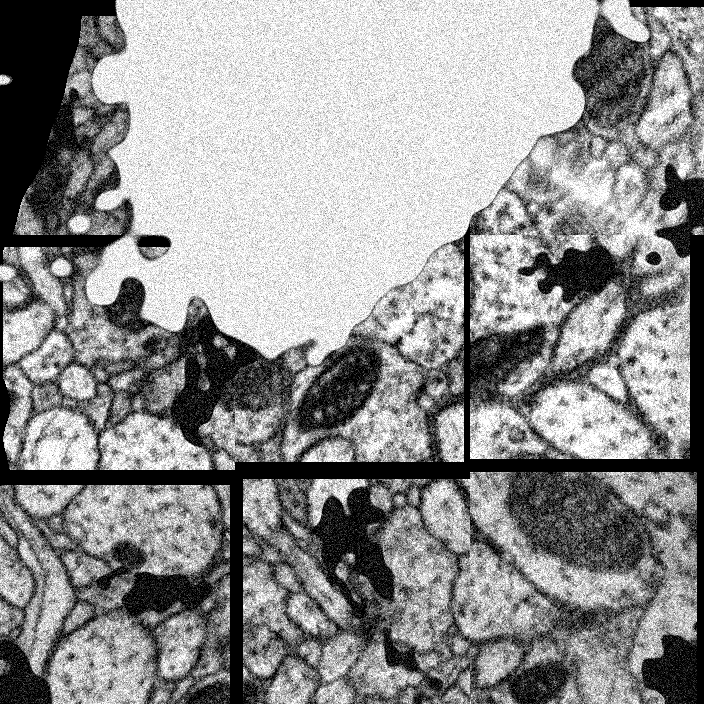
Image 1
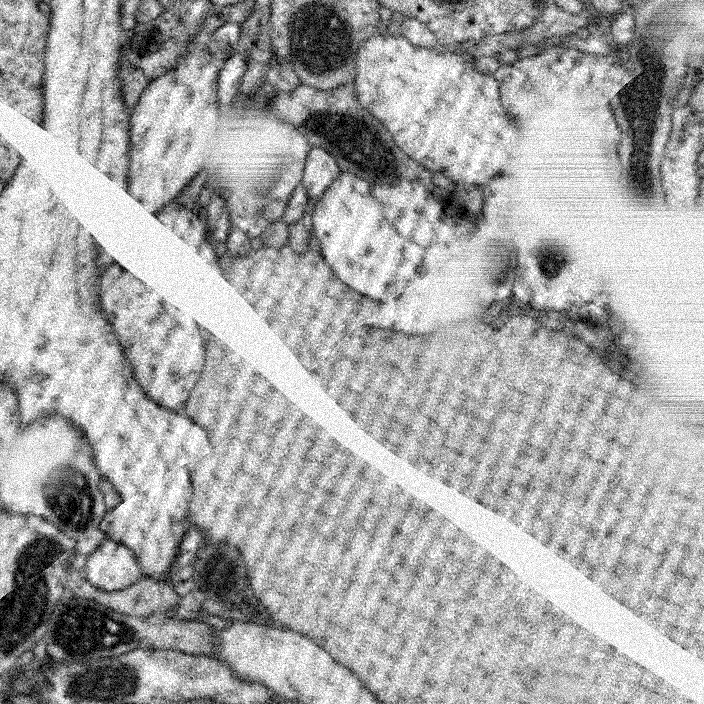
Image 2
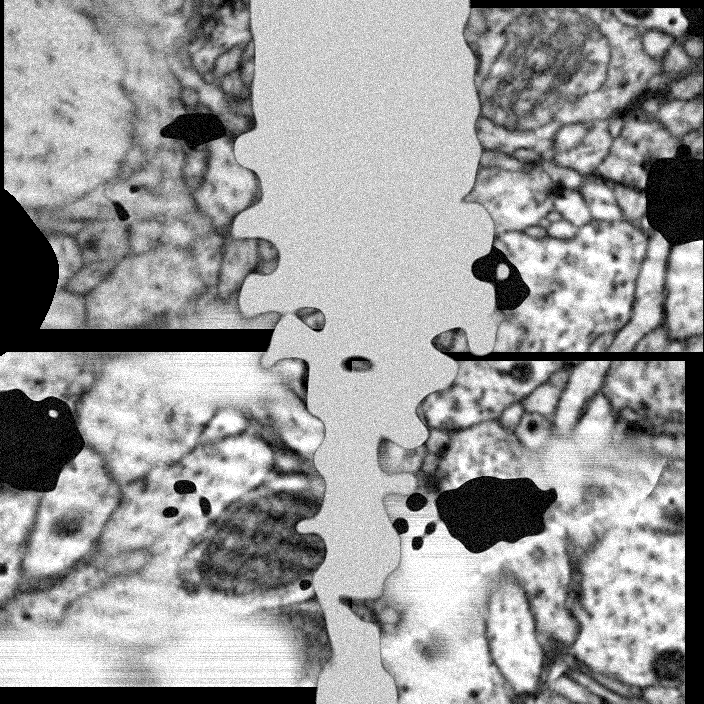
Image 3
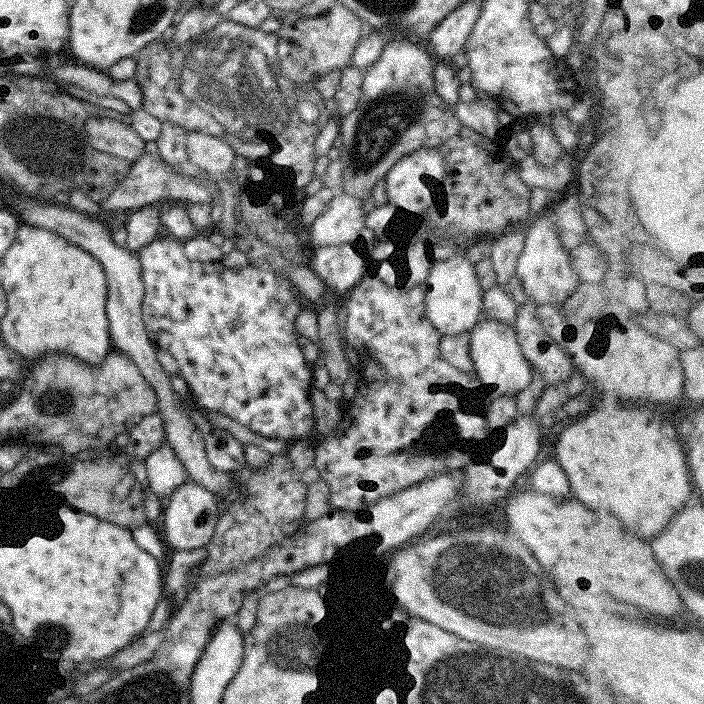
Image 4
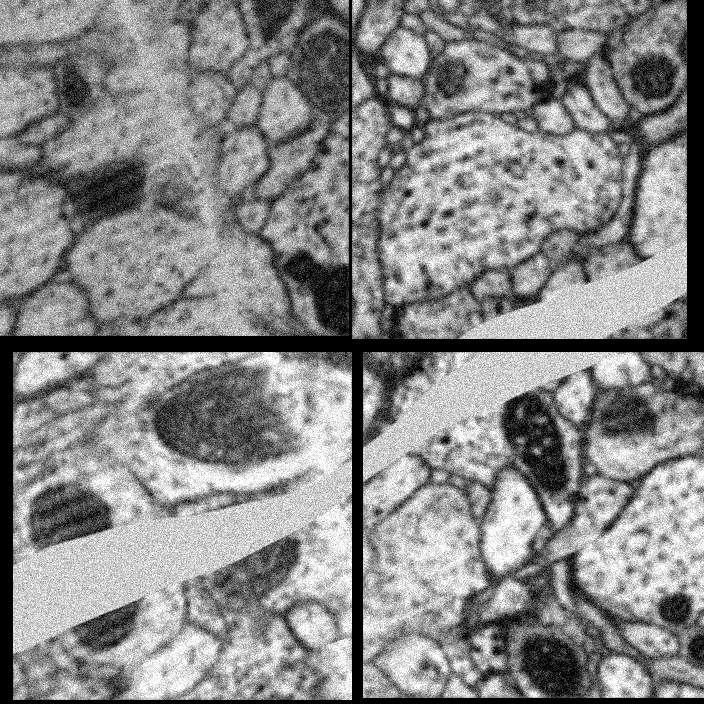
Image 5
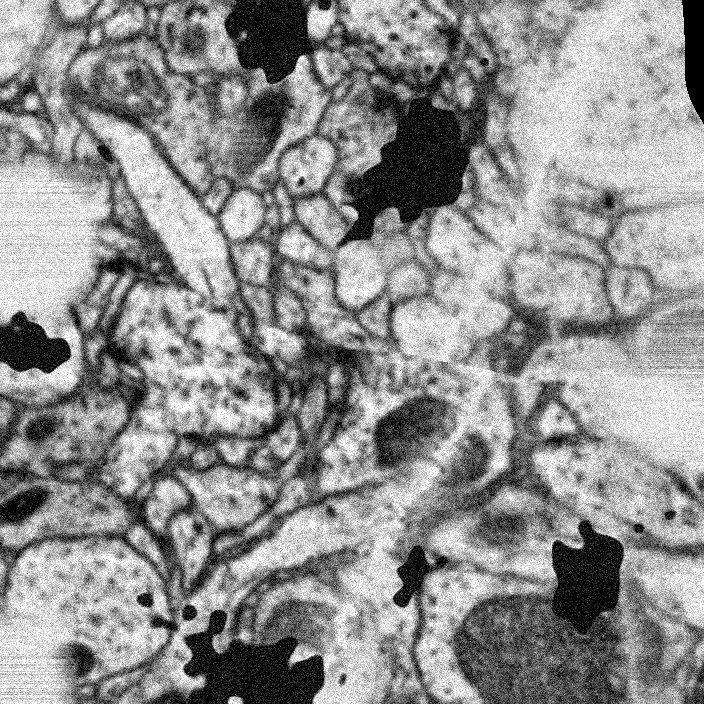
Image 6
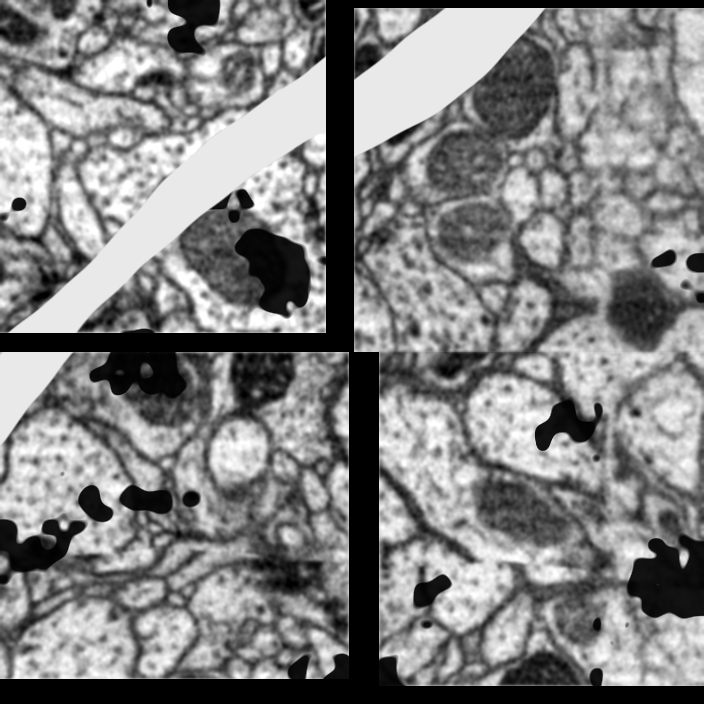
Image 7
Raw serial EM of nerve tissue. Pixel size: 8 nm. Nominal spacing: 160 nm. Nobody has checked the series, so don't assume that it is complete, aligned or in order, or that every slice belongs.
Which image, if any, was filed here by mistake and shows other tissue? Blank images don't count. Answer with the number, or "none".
2

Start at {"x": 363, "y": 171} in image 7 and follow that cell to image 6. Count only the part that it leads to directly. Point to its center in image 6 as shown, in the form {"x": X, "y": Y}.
{"x": 254, "y": 262}

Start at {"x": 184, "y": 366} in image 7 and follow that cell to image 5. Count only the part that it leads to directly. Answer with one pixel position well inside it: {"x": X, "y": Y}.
{"x": 630, "y": 430}

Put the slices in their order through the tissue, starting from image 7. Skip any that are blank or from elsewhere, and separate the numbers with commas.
7, 1, 5, 3, 4, 6

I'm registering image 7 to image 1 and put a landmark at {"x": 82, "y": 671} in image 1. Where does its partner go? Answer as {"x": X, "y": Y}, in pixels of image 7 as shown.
{"x": 38, "y": 670}

